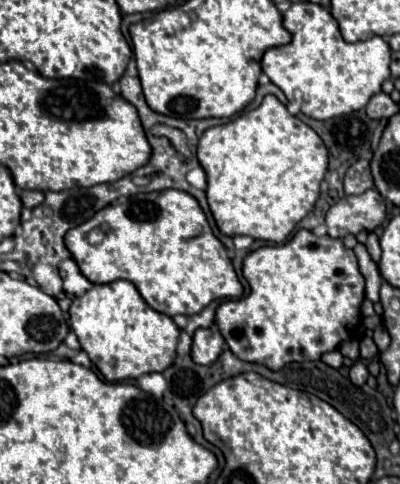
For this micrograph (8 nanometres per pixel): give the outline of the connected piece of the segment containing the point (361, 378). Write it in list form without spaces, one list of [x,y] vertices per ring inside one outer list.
[[[356,361],[356,363],[352,365],[352,369],[350,369],[350,379],[352,379],[352,383],[356,383],[356,385],[364,385],[366,379],[368,379],[368,367],[366,367],[362,361]]]

